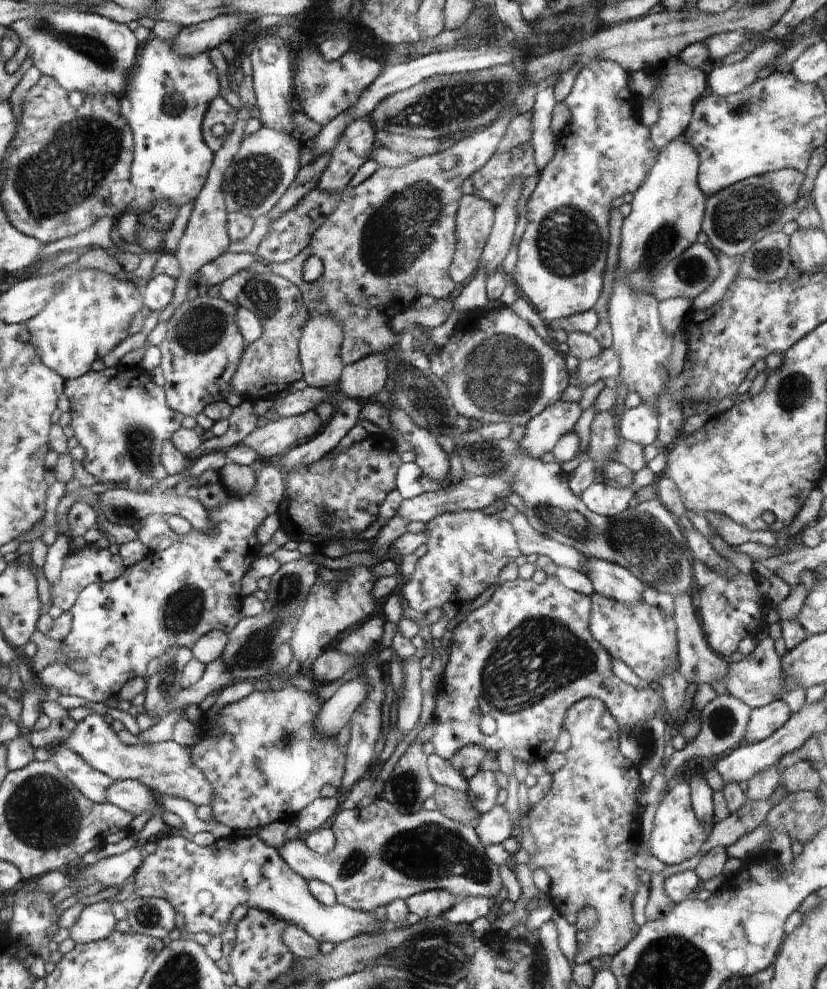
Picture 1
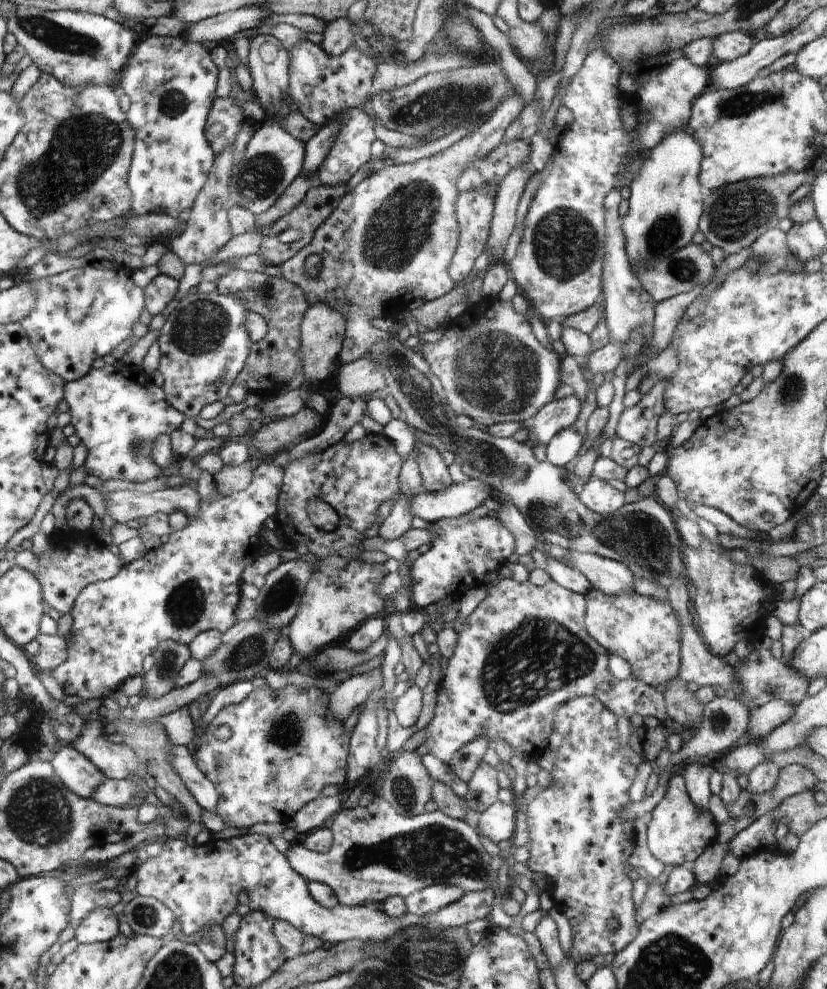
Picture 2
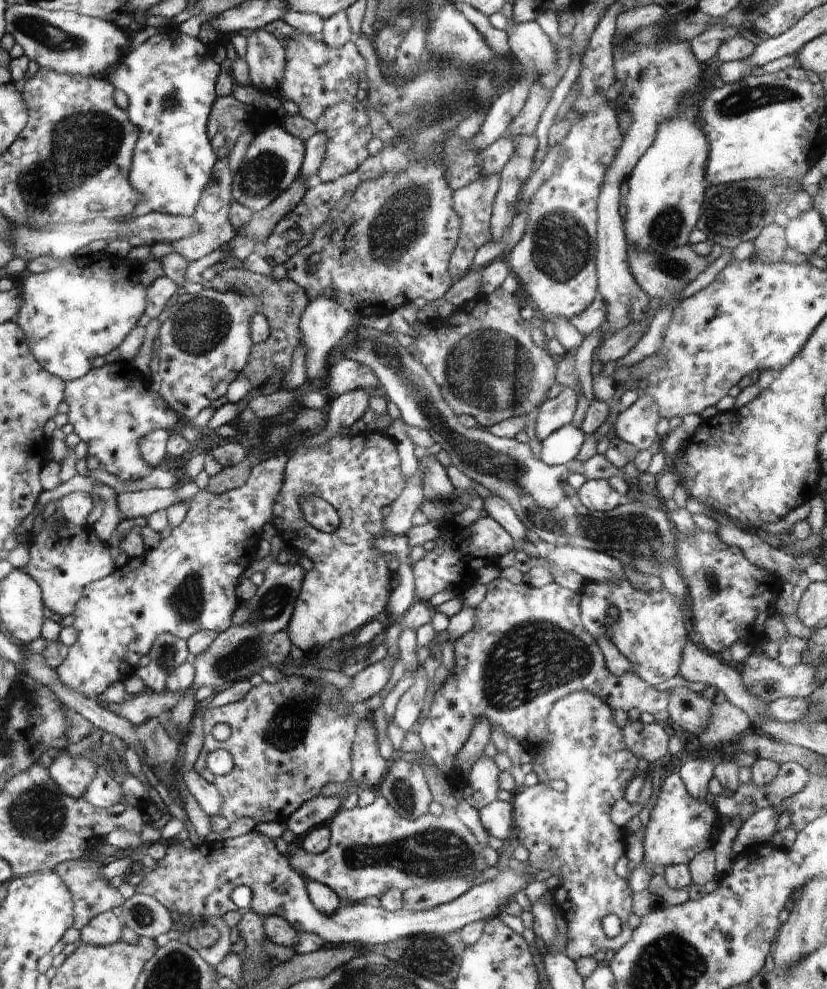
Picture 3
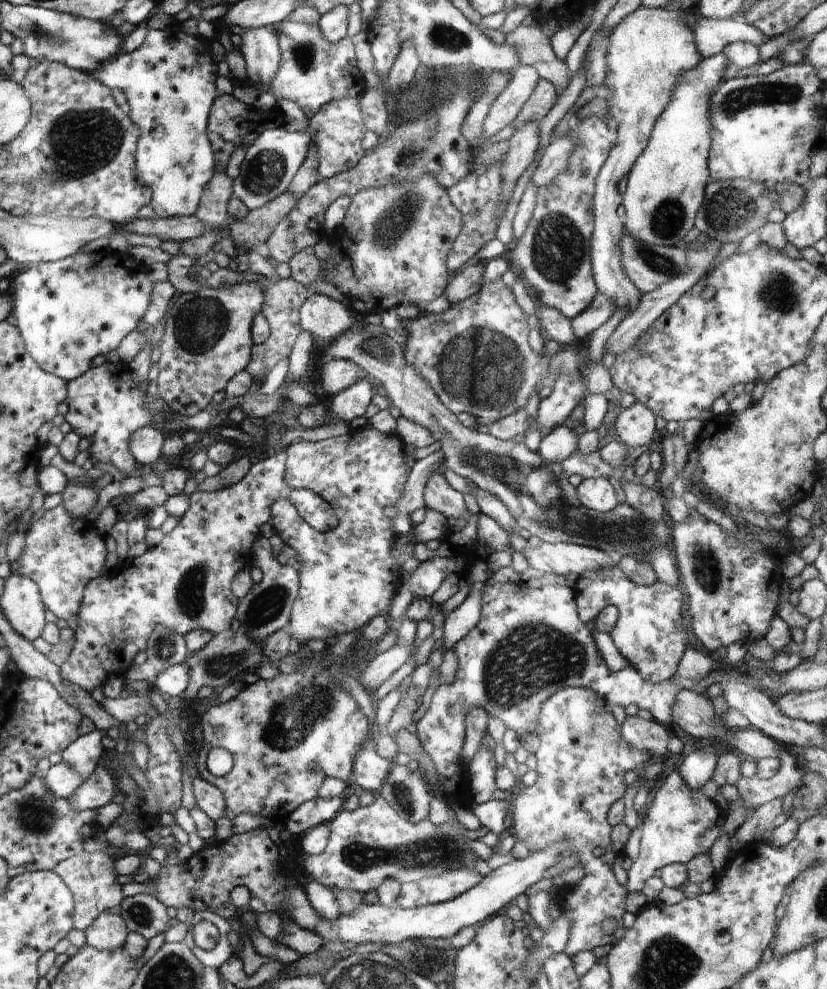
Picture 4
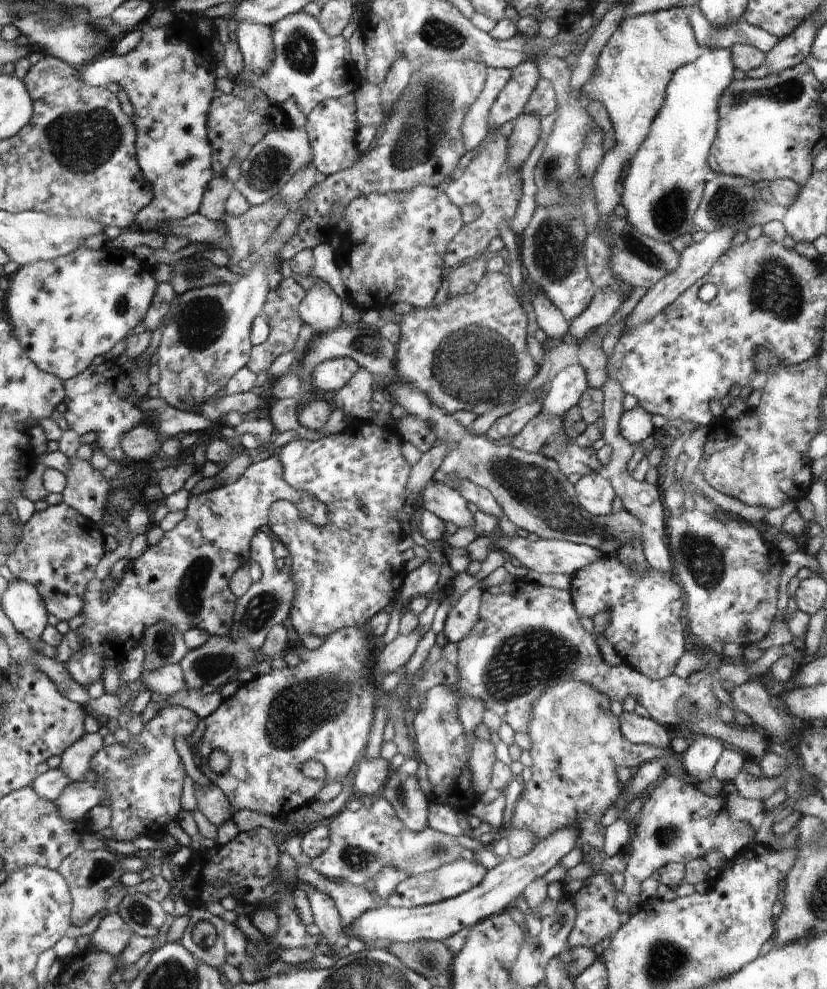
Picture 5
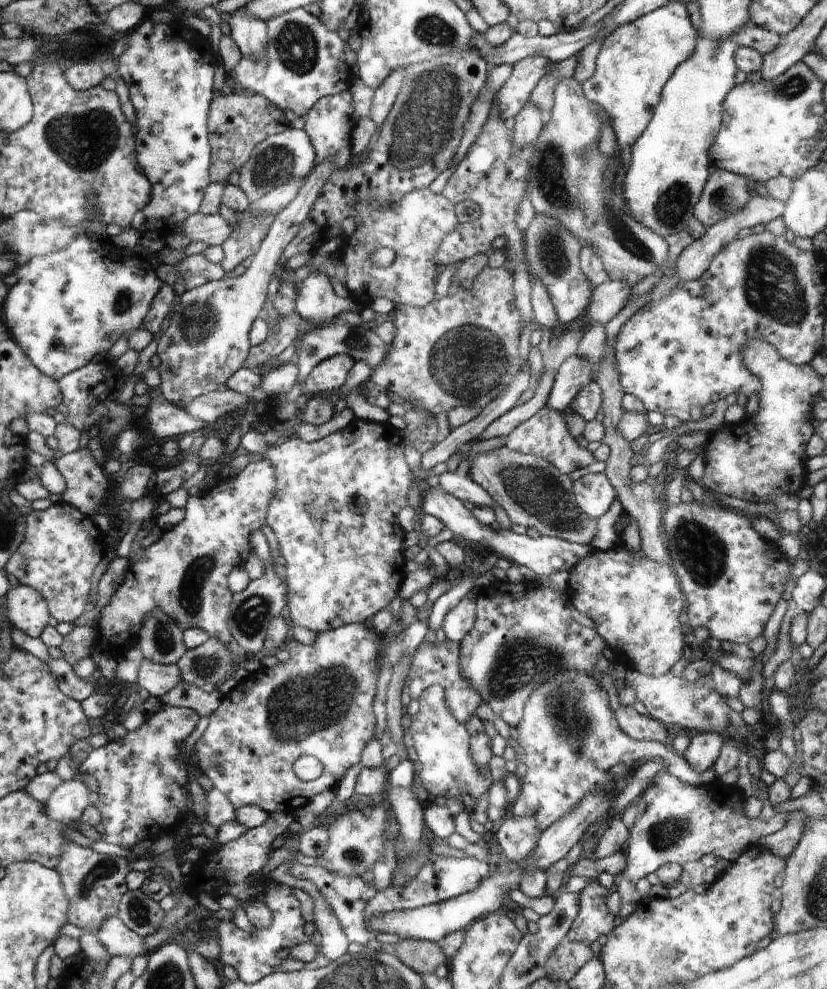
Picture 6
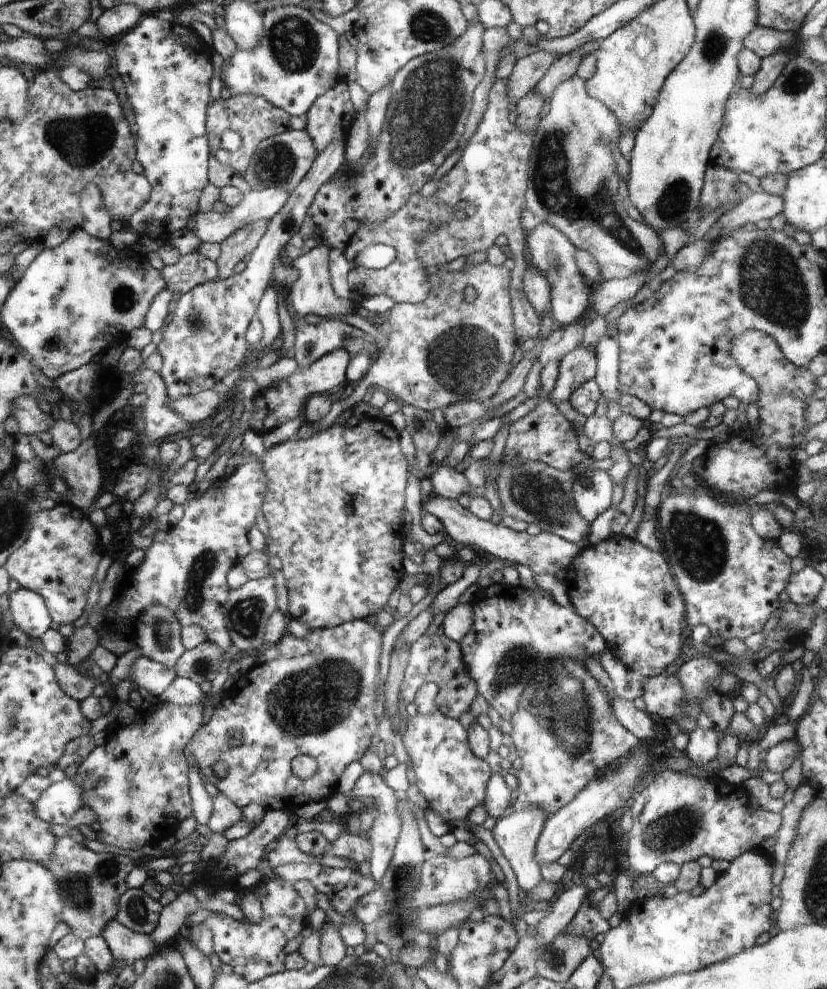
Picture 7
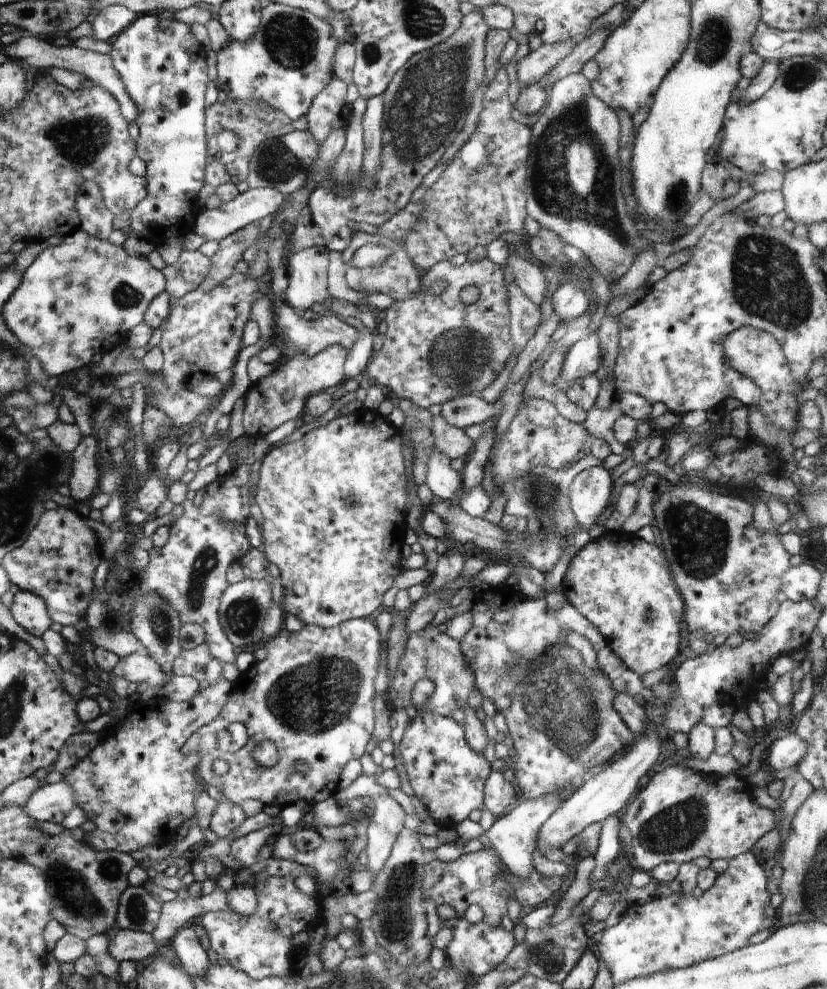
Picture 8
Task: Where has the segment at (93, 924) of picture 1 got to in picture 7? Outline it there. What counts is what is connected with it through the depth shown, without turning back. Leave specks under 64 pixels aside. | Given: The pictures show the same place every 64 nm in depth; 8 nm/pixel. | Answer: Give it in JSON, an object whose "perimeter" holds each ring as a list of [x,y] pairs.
{"perimeter":[[[112,921],[101,935],[115,960],[133,963],[135,960],[148,960],[158,950],[152,944],[150,936],[133,932]]]}

